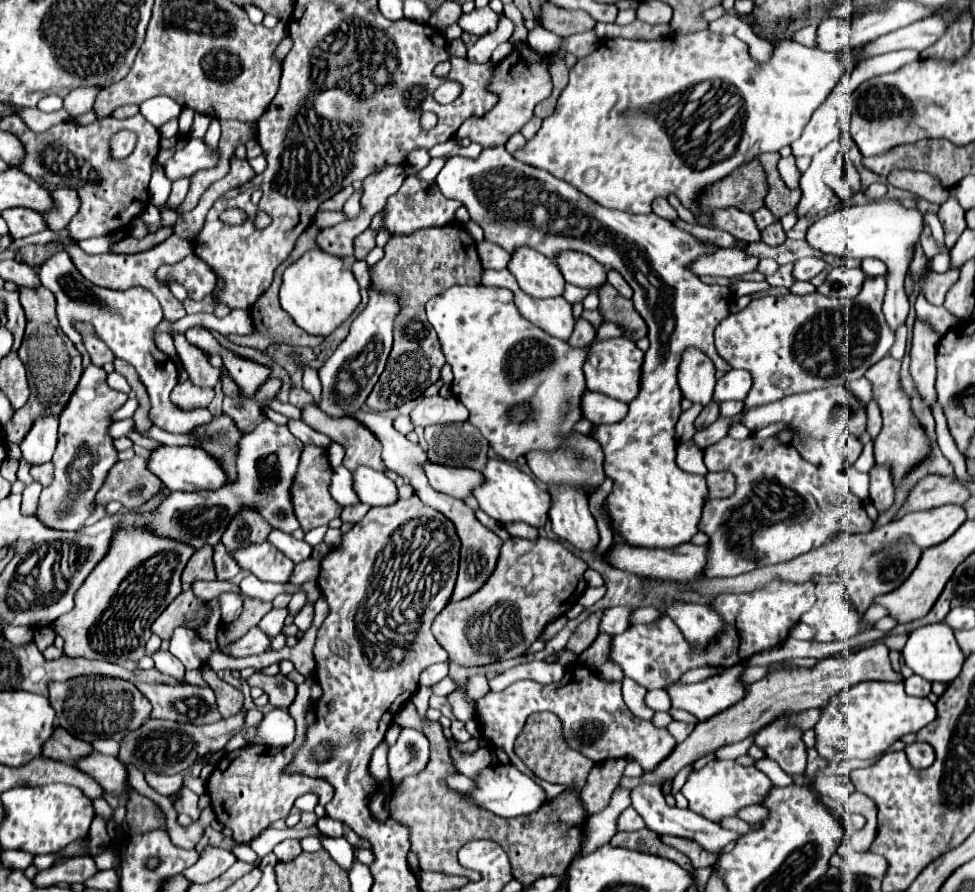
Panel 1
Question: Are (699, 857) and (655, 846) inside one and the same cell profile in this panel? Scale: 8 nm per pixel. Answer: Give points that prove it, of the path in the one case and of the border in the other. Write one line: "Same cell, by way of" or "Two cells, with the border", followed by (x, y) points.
Two cells, with the border (659, 836), (659, 839), (665, 845), (673, 847), (673, 849), (686, 855), (690, 859), (692, 868), (694, 868)

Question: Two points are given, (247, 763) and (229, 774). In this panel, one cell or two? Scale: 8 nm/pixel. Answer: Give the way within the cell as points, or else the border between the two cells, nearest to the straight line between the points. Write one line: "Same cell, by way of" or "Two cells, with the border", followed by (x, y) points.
Same cell, by way of (238, 770)

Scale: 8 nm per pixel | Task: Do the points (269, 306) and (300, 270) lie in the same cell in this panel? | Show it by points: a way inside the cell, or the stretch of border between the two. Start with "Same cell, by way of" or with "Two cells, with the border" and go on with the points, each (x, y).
Two cells, with the border (288, 264), (283, 273), (283, 282), (280, 286), (280, 308), (283, 308), (284, 312), (287, 312), (288, 316), (291, 316), (292, 320), (302, 329)

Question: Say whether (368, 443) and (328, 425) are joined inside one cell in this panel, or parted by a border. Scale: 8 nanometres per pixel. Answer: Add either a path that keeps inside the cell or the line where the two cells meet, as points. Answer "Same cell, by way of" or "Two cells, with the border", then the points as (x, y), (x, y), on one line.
Same cell, by way of (349, 430)

